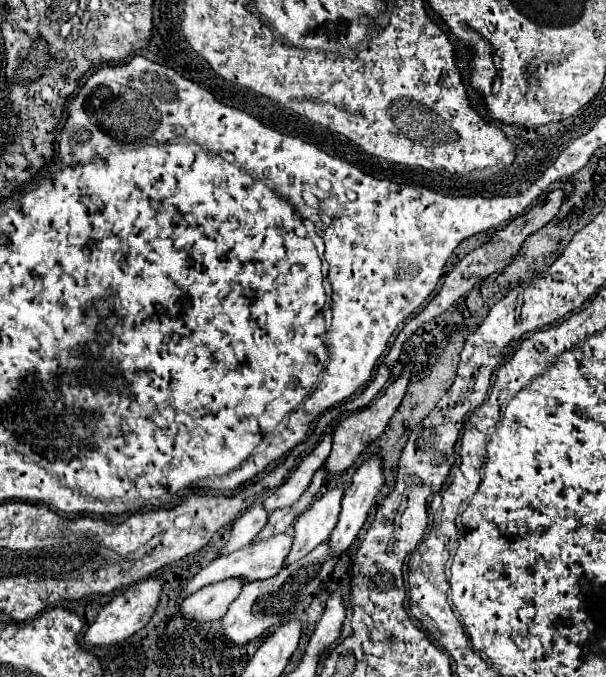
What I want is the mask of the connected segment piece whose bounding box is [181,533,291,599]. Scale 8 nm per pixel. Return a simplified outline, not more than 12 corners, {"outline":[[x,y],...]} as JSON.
{"outline":[[291,535],[249,543],[189,579],[181,597],[225,579],[241,583],[279,573]]}

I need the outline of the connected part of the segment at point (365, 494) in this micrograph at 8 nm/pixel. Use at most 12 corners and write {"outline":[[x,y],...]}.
{"outline":[[367,459],[343,495],[329,537],[339,557],[363,527],[383,487],[381,459]]}

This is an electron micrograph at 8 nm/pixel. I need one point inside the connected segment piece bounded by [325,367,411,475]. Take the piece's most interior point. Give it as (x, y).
(350, 438)

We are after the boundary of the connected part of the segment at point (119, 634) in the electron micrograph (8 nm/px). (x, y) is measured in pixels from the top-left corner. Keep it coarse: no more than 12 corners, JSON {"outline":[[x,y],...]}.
{"outline":[[159,579],[131,585],[99,611],[83,635],[111,647],[147,625]]}

